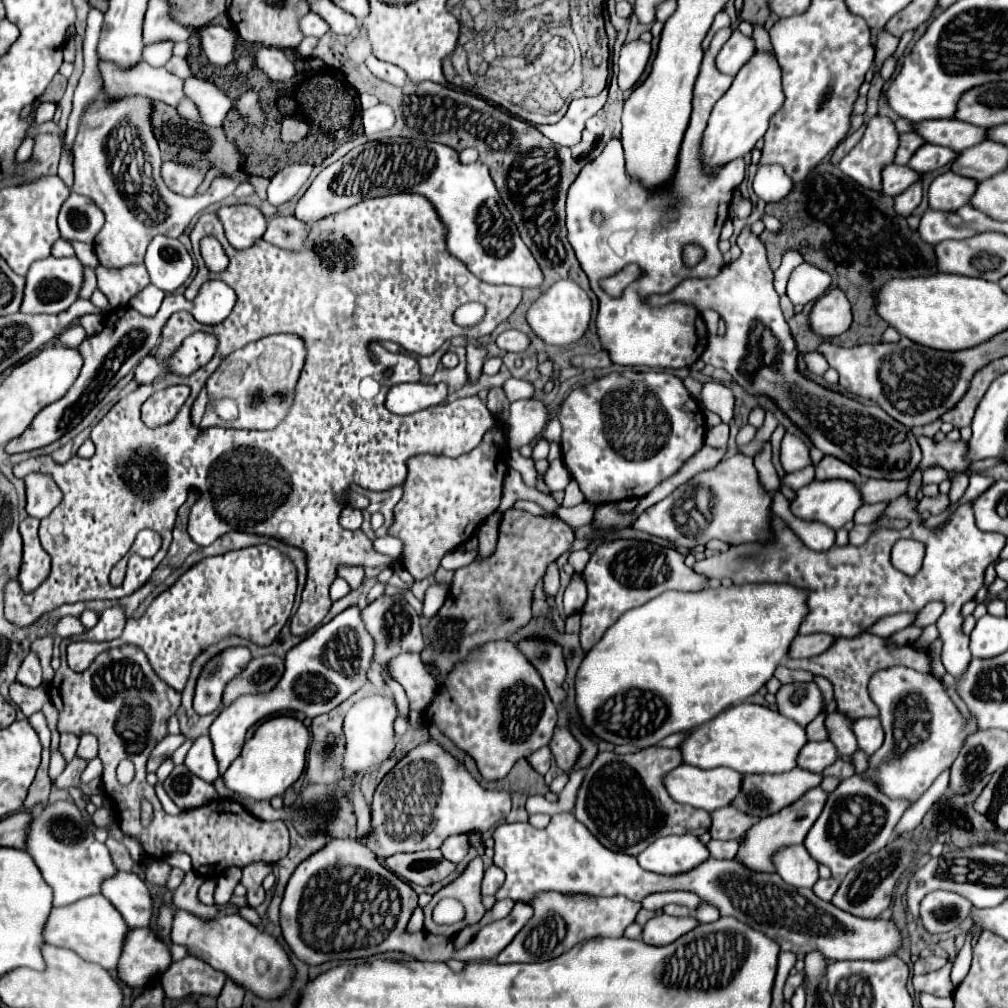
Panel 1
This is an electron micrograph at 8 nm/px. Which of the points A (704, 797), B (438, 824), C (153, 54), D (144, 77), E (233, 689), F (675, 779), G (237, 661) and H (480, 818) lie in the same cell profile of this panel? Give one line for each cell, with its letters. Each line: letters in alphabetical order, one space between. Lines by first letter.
A F
B H
C
D
E
G

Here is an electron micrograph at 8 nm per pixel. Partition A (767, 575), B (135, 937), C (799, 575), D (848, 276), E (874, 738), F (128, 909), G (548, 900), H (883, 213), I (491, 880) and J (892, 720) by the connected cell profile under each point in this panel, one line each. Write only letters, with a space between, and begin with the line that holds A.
A C
B
D H
E
F
G
I
J

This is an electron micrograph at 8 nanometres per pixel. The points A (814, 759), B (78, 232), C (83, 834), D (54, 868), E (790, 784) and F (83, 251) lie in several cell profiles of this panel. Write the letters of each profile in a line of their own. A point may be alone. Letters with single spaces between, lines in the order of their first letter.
A
B
C D
E
F

